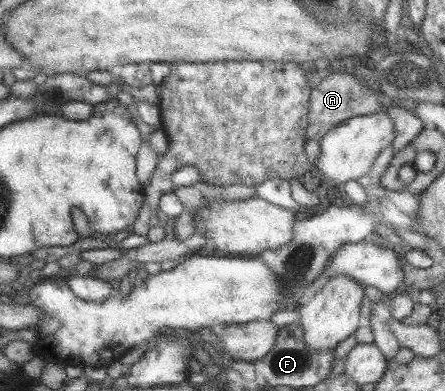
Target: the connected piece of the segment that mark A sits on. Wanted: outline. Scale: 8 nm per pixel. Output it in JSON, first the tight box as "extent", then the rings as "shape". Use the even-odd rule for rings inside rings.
{"extent":[306,72,381,142],"shape":[[[330,72],[322,78],[309,93],[309,112],[307,115],[306,141],[319,142],[330,128],[354,116],[368,115],[381,110],[376,100],[377,94],[362,83],[356,72]]]}

